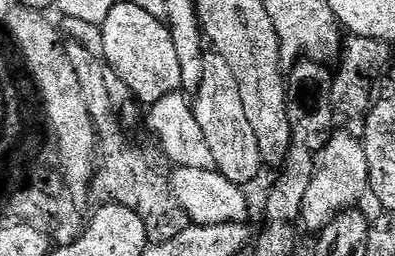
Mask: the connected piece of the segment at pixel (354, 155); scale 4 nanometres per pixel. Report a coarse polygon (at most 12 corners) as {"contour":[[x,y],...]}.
{"contour":[[332,132],[305,191],[318,231],[369,193],[362,140]]}

